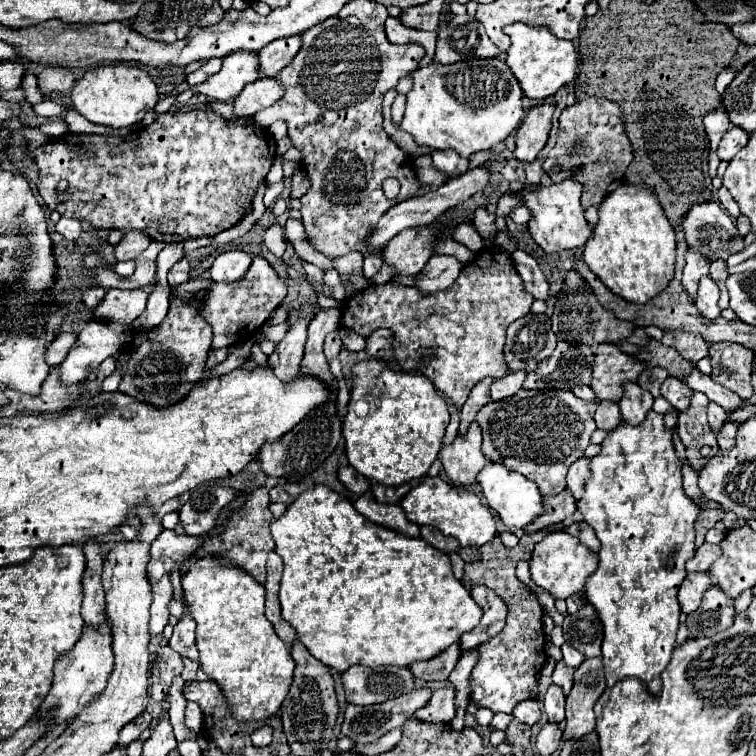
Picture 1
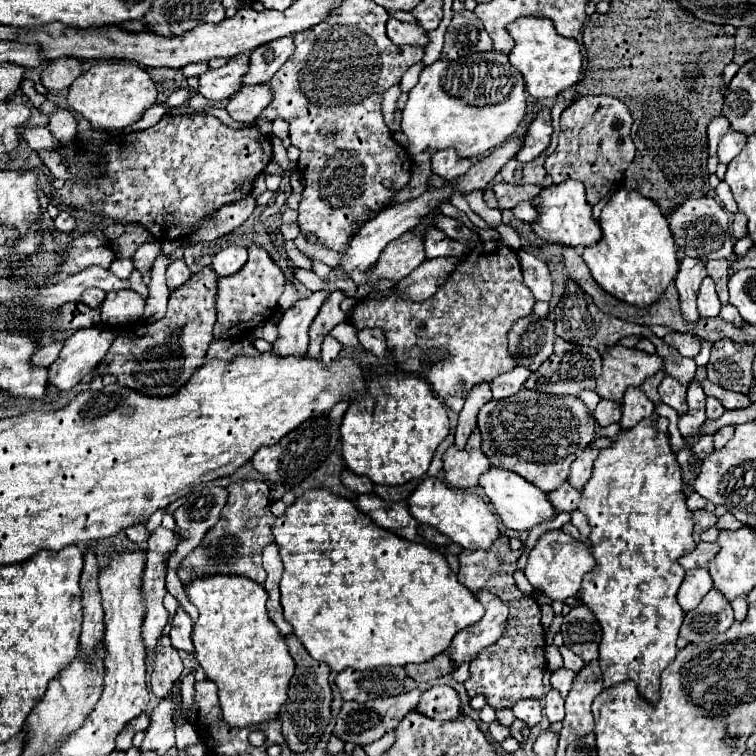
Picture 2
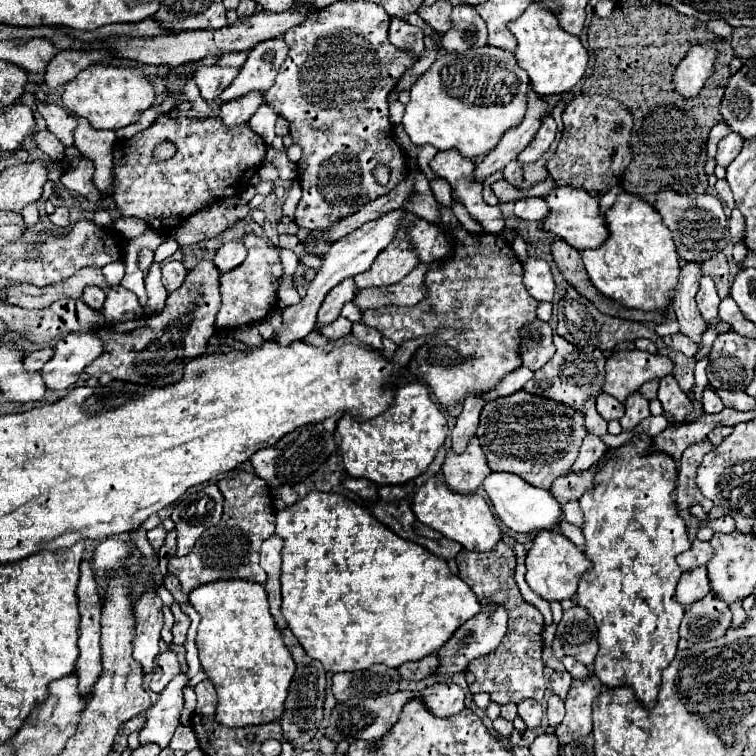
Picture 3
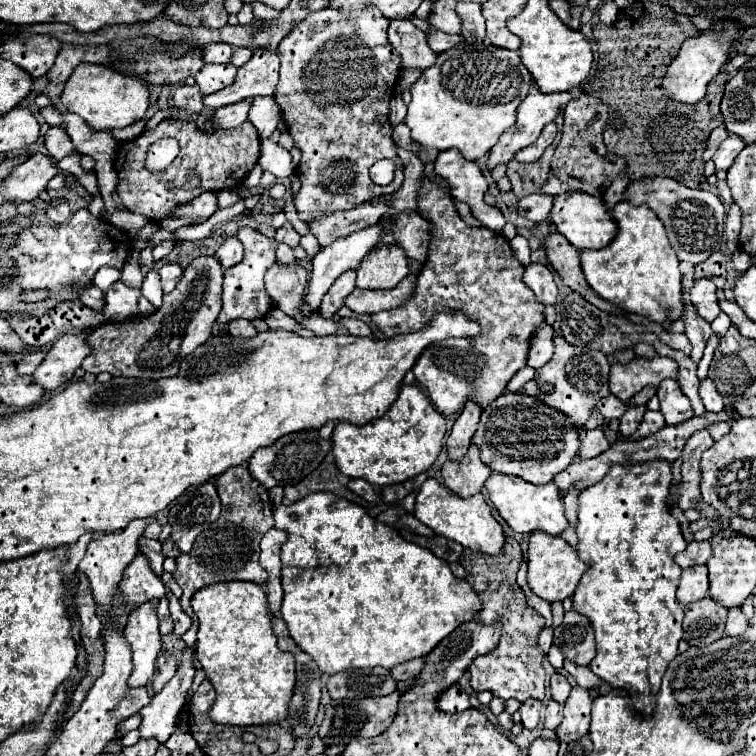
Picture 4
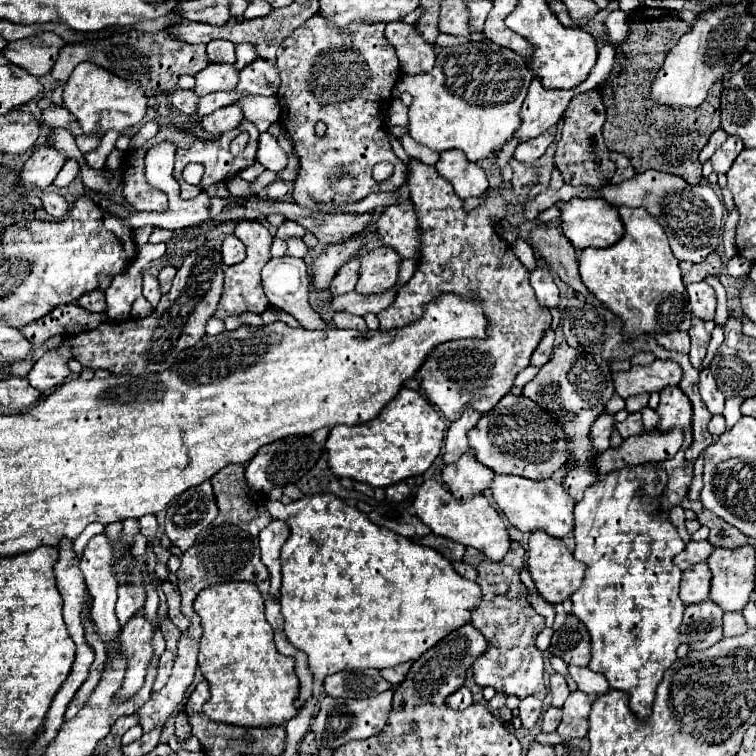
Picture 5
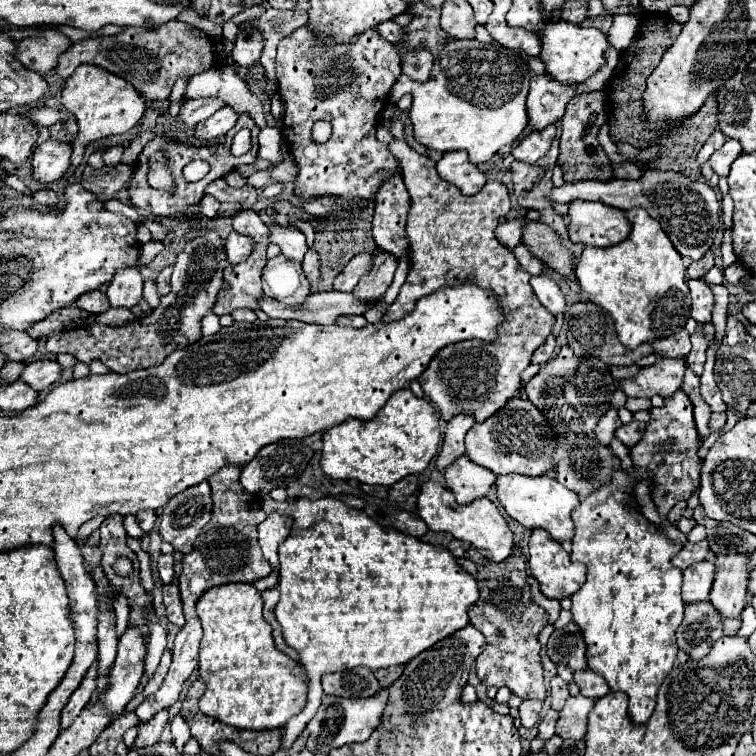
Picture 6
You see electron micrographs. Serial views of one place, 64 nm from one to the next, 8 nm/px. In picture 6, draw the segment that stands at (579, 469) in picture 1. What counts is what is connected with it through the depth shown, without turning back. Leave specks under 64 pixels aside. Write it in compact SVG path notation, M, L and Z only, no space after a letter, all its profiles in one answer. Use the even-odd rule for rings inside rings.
M616 408L608 410L608 412L600 418L600 422L598 422L598 426L596 426L596 436L598 436L600 444L610 444L612 438L614 438L614 430L620 428L620 424L622 424L622 420L620 420L620 416L618 416L618 410L616 410Z

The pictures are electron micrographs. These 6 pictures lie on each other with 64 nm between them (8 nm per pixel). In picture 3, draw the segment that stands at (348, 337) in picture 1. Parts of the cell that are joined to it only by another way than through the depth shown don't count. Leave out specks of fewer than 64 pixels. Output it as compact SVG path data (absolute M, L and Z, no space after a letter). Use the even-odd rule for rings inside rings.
M340 316L336 322L320 328L320 334L326 336L328 340L338 340L338 338L342 338L342 336L346 336L350 332L350 326L352 326L352 322Z

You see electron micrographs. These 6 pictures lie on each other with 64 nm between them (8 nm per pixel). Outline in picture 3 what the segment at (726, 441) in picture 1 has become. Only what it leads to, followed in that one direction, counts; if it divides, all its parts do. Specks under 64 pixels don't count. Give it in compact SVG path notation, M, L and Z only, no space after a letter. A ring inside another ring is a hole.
M716 426L716 428L708 434L708 440L710 440L714 446L718 446L730 432L732 432L730 426Z

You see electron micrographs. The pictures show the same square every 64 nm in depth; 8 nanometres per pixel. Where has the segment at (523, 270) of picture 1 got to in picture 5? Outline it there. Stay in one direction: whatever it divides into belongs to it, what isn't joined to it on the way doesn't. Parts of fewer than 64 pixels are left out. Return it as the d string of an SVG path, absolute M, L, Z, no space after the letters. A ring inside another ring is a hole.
M536 268L530 272L530 284L536 292L536 298L546 308L558 308L560 302L560 290L552 278L552 274L546 268Z

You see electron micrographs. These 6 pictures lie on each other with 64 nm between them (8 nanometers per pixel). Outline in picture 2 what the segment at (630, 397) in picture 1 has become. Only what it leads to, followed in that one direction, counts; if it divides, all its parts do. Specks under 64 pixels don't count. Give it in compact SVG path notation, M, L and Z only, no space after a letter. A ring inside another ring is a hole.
M628 388L622 400L622 420L620 420L622 430L636 426L640 420L652 416L652 412L654 402L650 402L640 388Z

